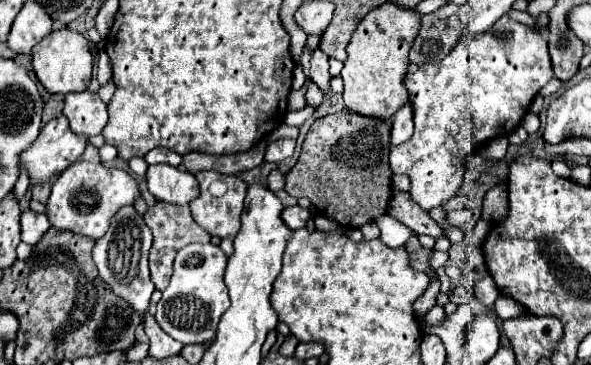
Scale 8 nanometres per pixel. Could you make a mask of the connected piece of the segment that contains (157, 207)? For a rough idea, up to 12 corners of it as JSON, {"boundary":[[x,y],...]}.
{"boundary":[[156,201],[144,221],[154,235],[150,273],[168,287],[176,253],[210,235],[188,207]]}

